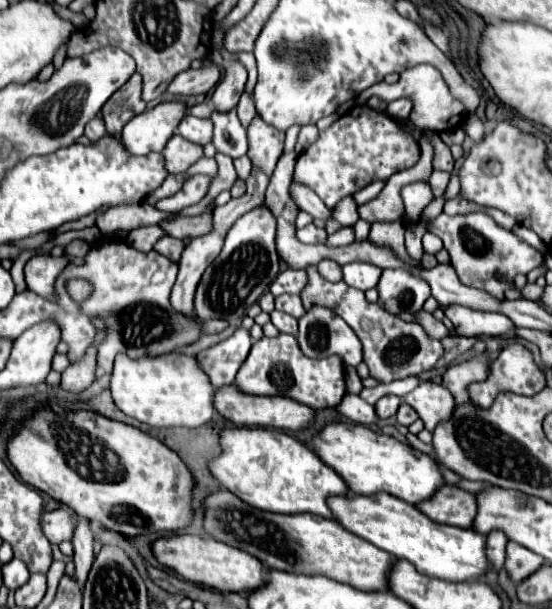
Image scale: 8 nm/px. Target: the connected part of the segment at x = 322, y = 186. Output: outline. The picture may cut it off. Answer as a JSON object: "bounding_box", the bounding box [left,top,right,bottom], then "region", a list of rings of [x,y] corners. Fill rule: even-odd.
{"bounding_box":[295,105,421,209],"region":[[[355,105],[349,113],[345,113],[337,123],[333,123],[327,131],[321,133],[319,141],[315,145],[311,145],[307,151],[303,151],[297,157],[297,165],[295,165],[295,179],[307,183],[307,187],[311,187],[321,201],[331,209],[335,207],[343,197],[353,195],[357,191],[361,191],[363,187],[367,187],[369,183],[383,179],[387,181],[393,173],[399,173],[403,169],[413,167],[419,161],[421,149],[417,145],[417,141],[413,139],[411,133],[403,131],[401,121],[397,121],[395,117],[375,111],[367,105]]]}

